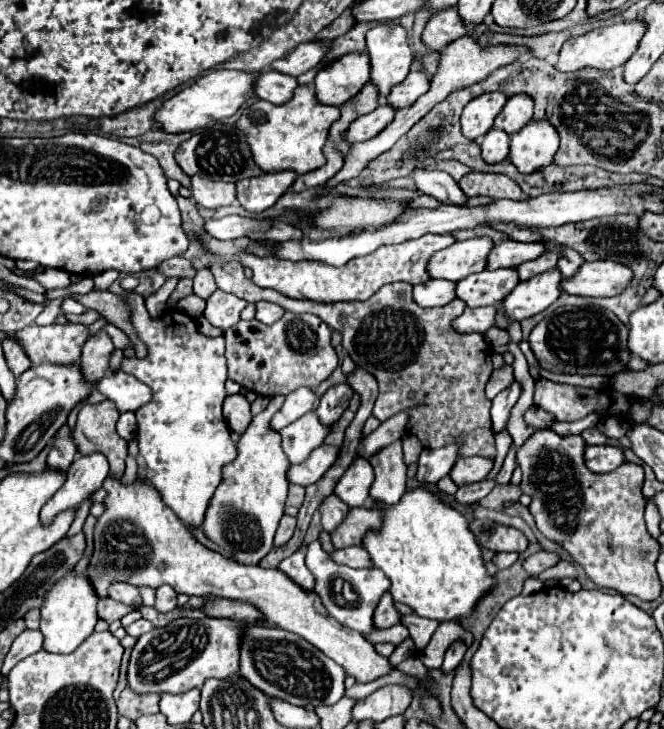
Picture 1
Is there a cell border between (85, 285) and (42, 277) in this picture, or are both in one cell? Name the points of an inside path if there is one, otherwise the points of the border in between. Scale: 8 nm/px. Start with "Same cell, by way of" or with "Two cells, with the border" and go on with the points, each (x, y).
Two cells, with the border (47, 291), (55, 289), (64, 289), (69, 287), (70, 284)

